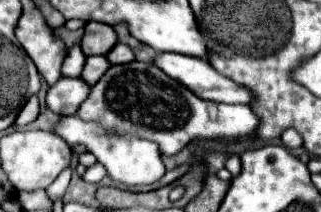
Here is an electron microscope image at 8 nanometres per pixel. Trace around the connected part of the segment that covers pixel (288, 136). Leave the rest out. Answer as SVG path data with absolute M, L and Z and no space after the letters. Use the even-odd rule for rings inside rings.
M293 128L285 130L285 132L283 132L283 146L285 146L285 148L299 148L299 146L303 146L301 134L295 132Z

